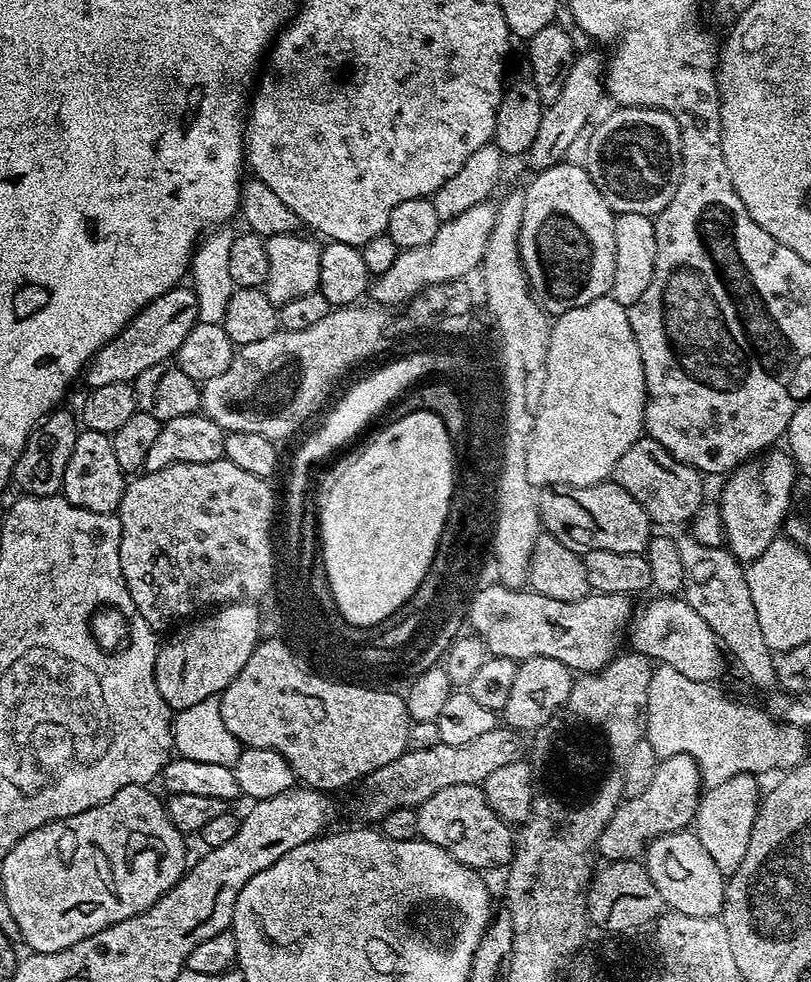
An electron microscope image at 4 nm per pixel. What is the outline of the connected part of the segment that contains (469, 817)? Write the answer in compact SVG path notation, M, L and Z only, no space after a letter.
M446 786L438 794L430 794L416 808L419 839L429 840L446 849L458 862L477 870L511 865L514 851L514 832L490 806L483 787Z

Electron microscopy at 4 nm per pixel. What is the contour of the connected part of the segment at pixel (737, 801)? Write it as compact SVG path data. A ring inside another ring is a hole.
M753 773L734 775L722 784L709 787L702 795L692 828L706 852L720 872L731 874L745 857L750 842L750 832L762 798L759 780Z

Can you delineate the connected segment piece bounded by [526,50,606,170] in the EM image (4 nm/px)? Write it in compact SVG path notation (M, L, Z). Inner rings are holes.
M584 50L577 55L576 60L570 66L570 74L566 74L566 82L562 86L562 94L554 98L552 104L545 107L542 114L542 122L538 126L538 132L534 134L534 142L530 146L526 160L533 164L533 169L539 170L549 168L561 163L567 157L574 137L584 128L589 127L588 119L592 111L600 104L600 99L605 99L604 74L606 71L606 60L602 55Z

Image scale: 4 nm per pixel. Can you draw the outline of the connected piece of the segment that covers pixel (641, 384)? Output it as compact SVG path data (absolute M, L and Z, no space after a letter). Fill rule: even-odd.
M606 295L555 317L548 334L546 382L526 450L526 474L532 485L577 488L605 483L618 458L622 458L644 432L644 399L647 397L642 354L638 354L638 342L634 342L634 330L630 330L627 308Z

